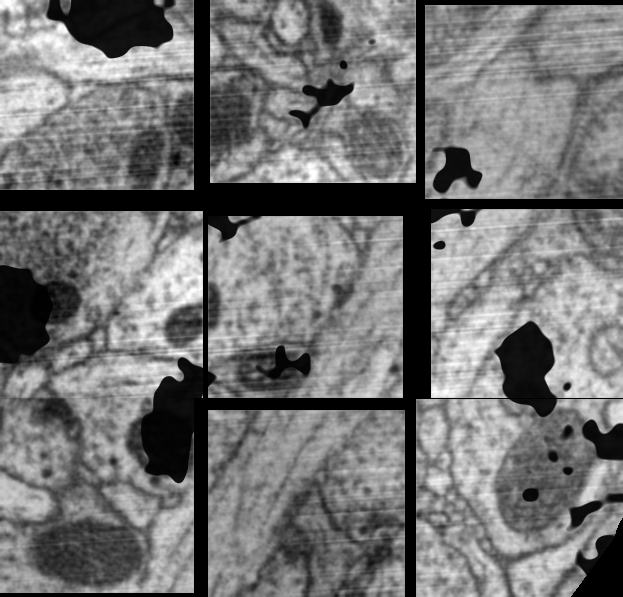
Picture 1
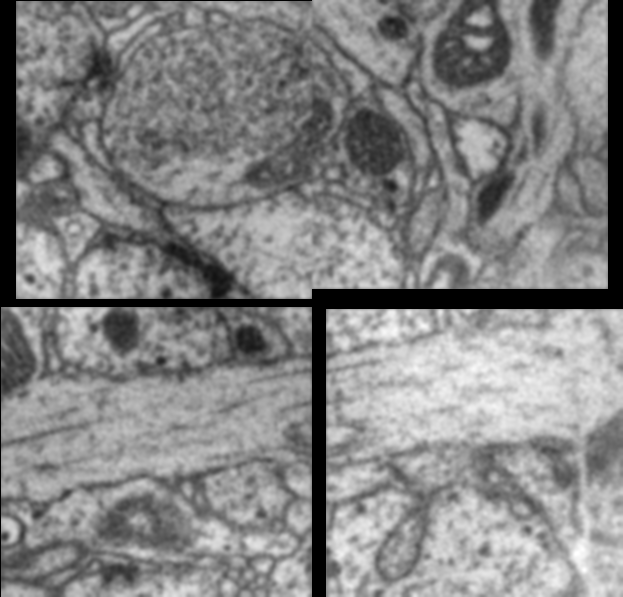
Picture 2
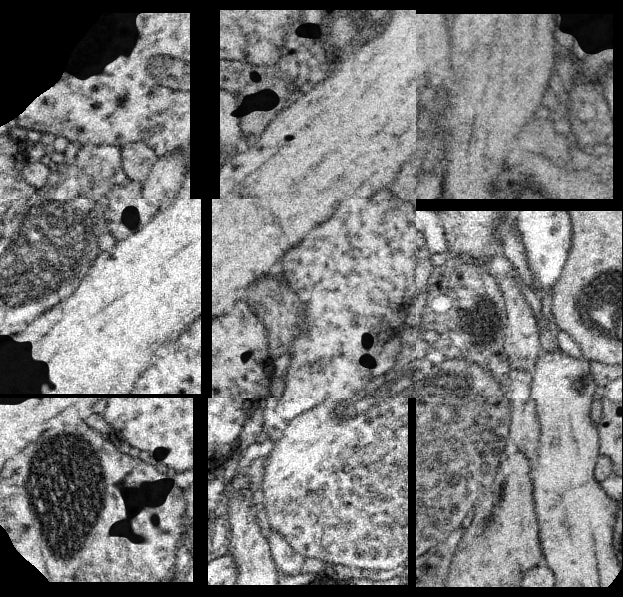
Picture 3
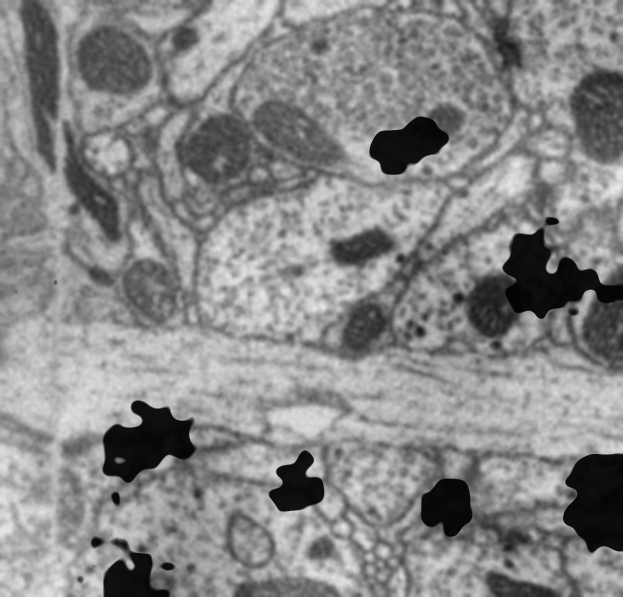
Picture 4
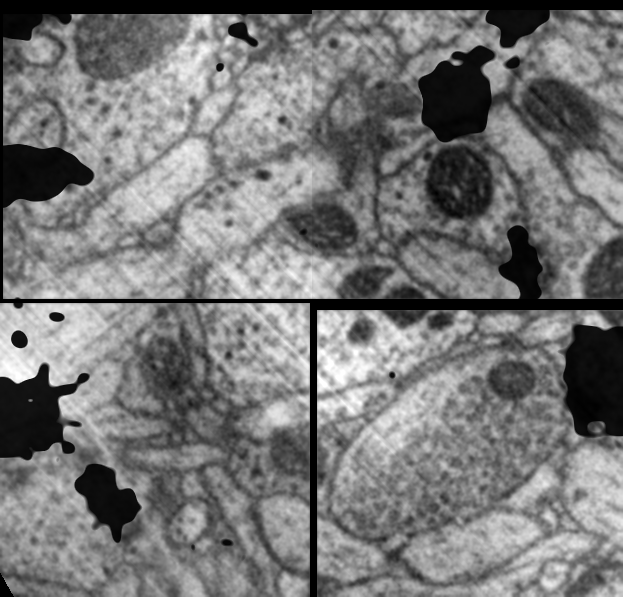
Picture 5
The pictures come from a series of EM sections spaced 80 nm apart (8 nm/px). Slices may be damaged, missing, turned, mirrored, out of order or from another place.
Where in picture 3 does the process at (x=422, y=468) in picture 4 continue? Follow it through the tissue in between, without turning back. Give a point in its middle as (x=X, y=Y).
(x=134, y=201)

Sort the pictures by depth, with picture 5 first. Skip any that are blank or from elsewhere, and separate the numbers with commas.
5, 1, 4, 2, 3

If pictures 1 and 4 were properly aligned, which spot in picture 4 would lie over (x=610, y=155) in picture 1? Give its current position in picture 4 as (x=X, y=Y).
(x=4, y=468)

